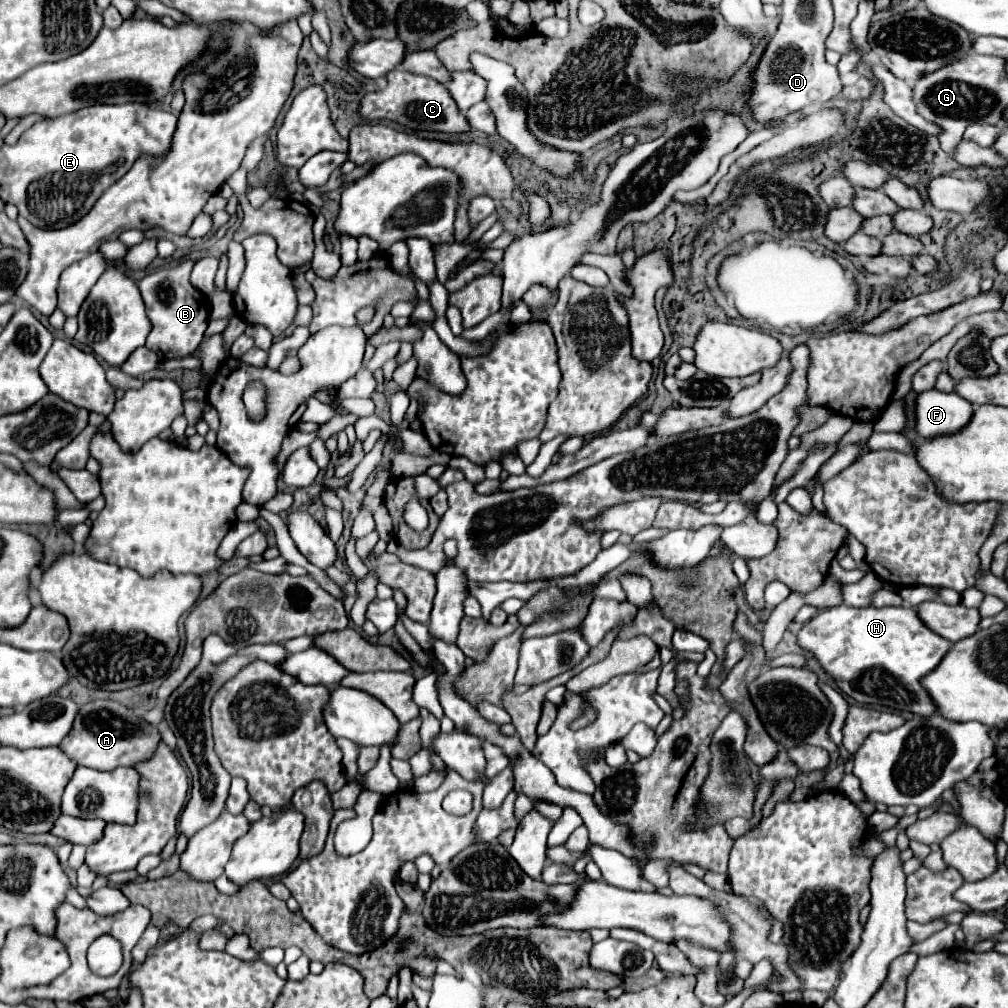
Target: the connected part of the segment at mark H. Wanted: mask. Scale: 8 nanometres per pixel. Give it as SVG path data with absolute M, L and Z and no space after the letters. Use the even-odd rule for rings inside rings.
M834 606L822 610L798 634L804 650L812 652L822 668L834 678L838 690L866 706L888 706L920 716L936 714L938 708L920 678L930 674L948 654L952 642L932 632L910 606L850 608Z

